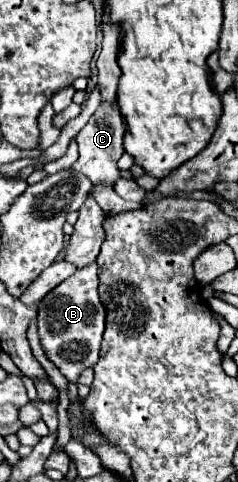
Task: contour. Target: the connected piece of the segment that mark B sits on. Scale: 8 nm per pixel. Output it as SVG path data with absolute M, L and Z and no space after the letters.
M91 263L89 267L79 269L75 275L59 283L39 303L37 323L41 345L45 355L59 367L69 383L75 383L79 373L87 367L93 367L99 359L99 347L105 331L105 307L99 299L97 283L97 263Z

